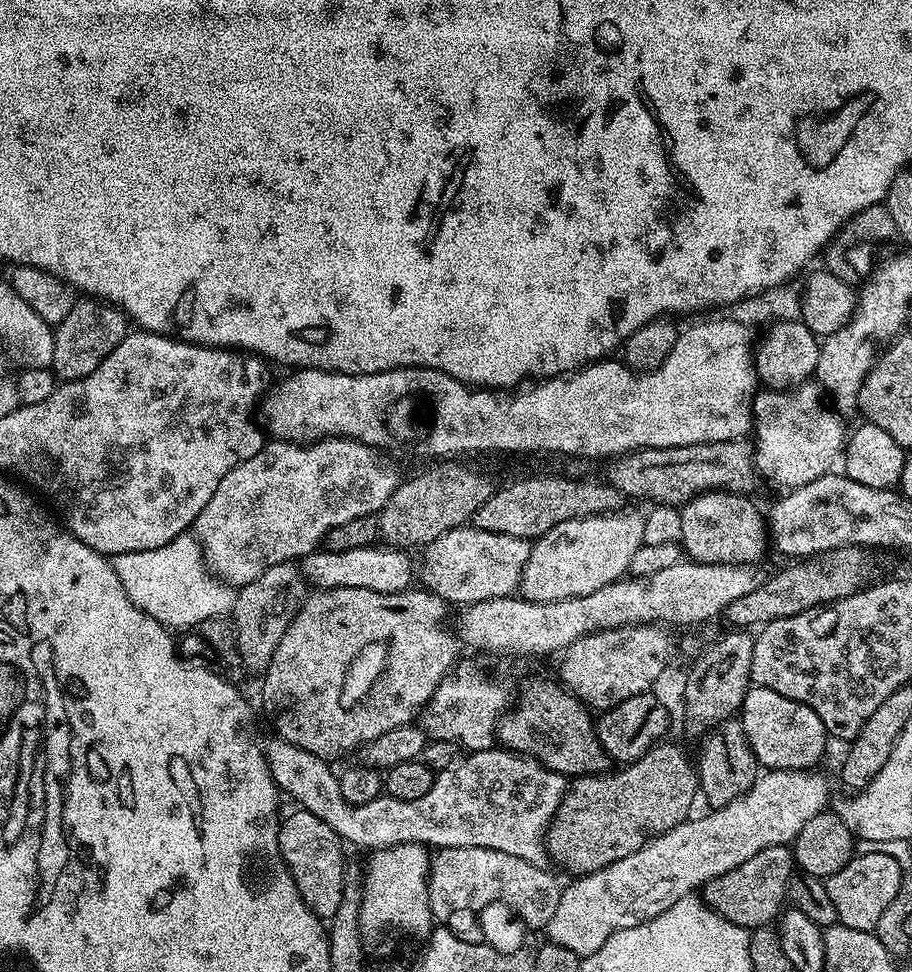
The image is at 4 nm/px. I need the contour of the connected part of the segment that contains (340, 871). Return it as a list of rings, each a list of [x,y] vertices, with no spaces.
[[[295,810],[280,820],[278,846],[284,865],[290,870],[298,894],[306,902],[313,914],[321,918],[330,918],[342,906],[344,901],[344,852],[340,837],[314,814]]]

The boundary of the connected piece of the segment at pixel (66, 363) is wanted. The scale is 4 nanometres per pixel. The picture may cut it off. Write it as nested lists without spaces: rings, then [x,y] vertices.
[[[78,298],[74,302],[74,310],[62,318],[62,322],[55,325],[54,358],[52,359],[52,373],[57,381],[81,380],[86,374],[94,374],[102,362],[128,337],[130,321],[122,308],[95,298]]]

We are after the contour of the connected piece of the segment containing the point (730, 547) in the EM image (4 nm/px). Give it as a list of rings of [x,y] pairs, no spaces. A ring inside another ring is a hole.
[[[709,490],[697,494],[680,508],[682,534],[679,543],[689,561],[697,564],[756,564],[770,548],[770,533],[765,513],[756,509],[756,504],[744,494],[733,494],[727,490]]]

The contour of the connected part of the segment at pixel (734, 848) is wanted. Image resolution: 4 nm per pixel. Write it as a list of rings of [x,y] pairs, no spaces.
[[[798,768],[761,771],[749,792],[734,798],[734,802],[711,809],[707,813],[709,816],[700,816],[697,820],[689,818],[674,826],[674,830],[646,842],[638,850],[634,850],[634,854],[626,854],[626,858],[618,858],[618,862],[610,862],[610,866],[602,870],[577,876],[571,881],[573,884],[565,883],[558,898],[558,906],[546,929],[547,939],[558,946],[566,946],[566,950],[570,950],[575,956],[589,956],[618,930],[638,926],[662,914],[662,910],[670,910],[674,902],[703,889],[706,882],[734,870],[734,866],[742,866],[742,862],[746,862],[746,858],[754,858],[758,850],[766,850],[775,844],[791,845],[798,830],[802,830],[802,826],[806,826],[806,822],[810,822],[814,814],[825,811],[828,784],[818,773],[816,770]]]

